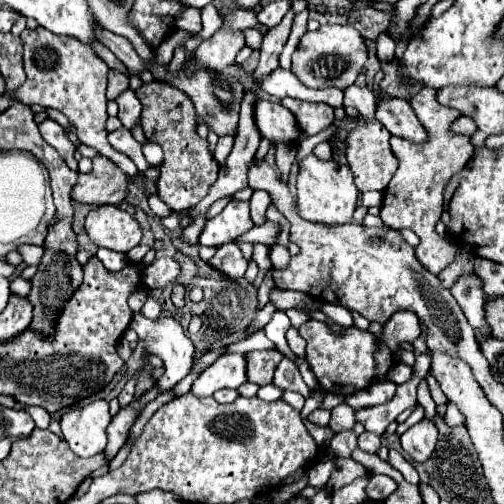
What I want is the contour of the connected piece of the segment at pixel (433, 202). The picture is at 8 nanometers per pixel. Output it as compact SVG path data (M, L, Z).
M420 89L420 93L412 101L412 107L418 121L426 129L428 139L424 143L410 143L400 137L390 139L392 151L398 157L400 167L384 191L380 219L386 223L386 217L390 217L388 225L392 229L412 229L420 237L416 257L426 269L430 269L432 273L440 273L446 265L452 263L456 255L456 245L452 245L448 237L440 237L434 233L434 225L438 223L442 213L442 189L448 177L452 177L456 169L462 169L468 157L472 157L474 147L470 135L458 135L450 131L452 123L460 117L460 113L456 109L440 105L436 101L434 89Z

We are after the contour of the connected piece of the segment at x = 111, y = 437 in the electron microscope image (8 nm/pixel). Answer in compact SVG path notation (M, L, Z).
M156 387L152 391L148 391L144 397L140 397L138 401L130 403L126 409L120 409L120 413L110 421L108 425L108 447L106 451L110 451L110 455L106 457L108 461L112 461L116 457L116 453L120 451L120 447L126 443L126 437L128 437L128 429L130 425L136 421L136 415L144 409L144 405L148 401L152 401L156 397Z

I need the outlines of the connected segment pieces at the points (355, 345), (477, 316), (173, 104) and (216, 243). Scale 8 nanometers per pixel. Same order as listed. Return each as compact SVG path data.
M308 319L304 325L300 325L298 331L302 339L306 339L306 359L324 391L352 395L374 381L372 353L376 349L376 337L370 331L360 331L358 327L350 327L344 329L344 335L334 337L328 325L316 319Z
M474 275L460 277L460 281L456 281L452 287L452 295L462 307L468 323L474 327L476 339L480 343L490 331L484 315L484 293L480 293L480 281L476 281Z
M164 81L142 83L136 91L142 103L142 129L146 137L158 143L164 151L164 163L160 167L158 195L172 211L184 211L194 207L206 197L208 189L218 177L218 163L208 151L208 141L196 131L197 121L194 105L185 93L172 89Z
M232 199L214 219L210 219L200 235L200 245L206 247L220 247L224 243L236 241L254 223L250 219L250 203Z

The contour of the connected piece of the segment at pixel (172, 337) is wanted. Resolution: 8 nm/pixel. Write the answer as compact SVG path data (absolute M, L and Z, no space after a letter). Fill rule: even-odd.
M138 313L138 315L134 315L130 327L138 333L140 341L144 341L146 347L148 347L154 355L158 355L158 357L164 361L164 373L162 373L162 377L156 381L158 391L164 393L164 391L174 389L176 383L182 381L182 379L190 373L192 363L194 363L194 361L192 361L192 357L194 357L194 345L192 345L192 341L186 337L182 325L180 325L176 319L172 319L172 317L150 321L150 319L146 319L144 315Z

